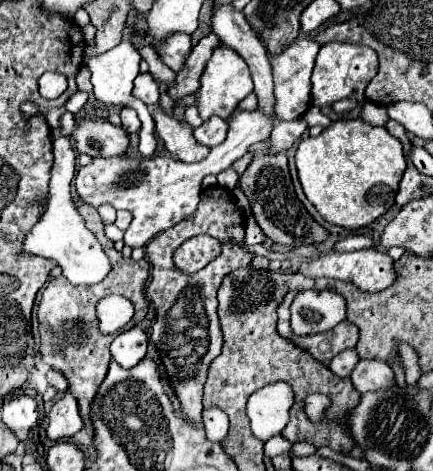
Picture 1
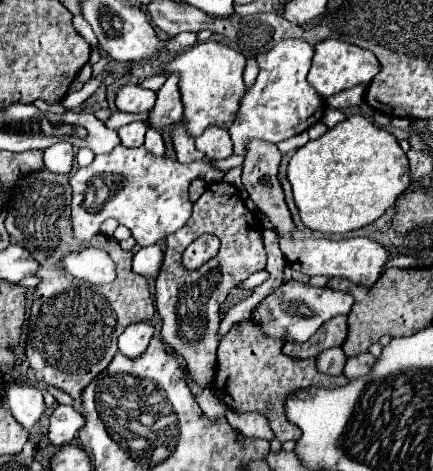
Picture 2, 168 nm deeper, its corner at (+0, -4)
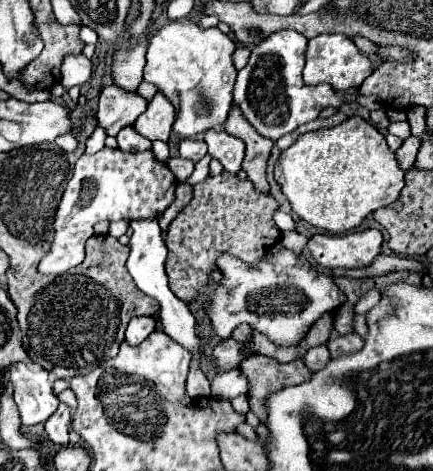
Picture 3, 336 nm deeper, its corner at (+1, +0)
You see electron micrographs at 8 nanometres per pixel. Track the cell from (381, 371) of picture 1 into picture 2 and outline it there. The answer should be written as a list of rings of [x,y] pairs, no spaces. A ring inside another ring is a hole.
[[[363,352],[363,354],[357,354],[357,356],[349,356],[347,362],[345,362],[343,376],[347,376],[351,380],[351,378],[357,378],[361,374],[367,374],[369,368],[373,366],[373,362],[375,362],[375,356],[371,356],[369,352]]]

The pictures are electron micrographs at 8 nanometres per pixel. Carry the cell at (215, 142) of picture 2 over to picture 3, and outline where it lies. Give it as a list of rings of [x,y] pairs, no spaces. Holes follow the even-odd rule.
[[[206,130],[204,132],[204,142],[208,146],[208,154],[212,158],[216,158],[224,170],[236,174],[240,170],[240,164],[244,160],[244,144],[242,140],[230,136],[228,132],[220,132],[220,130]]]

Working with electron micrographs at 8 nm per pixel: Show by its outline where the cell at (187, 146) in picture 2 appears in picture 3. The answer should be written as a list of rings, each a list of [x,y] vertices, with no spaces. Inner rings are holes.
[[[182,138],[180,140],[180,156],[192,162],[198,162],[206,156],[206,144],[200,138]]]

